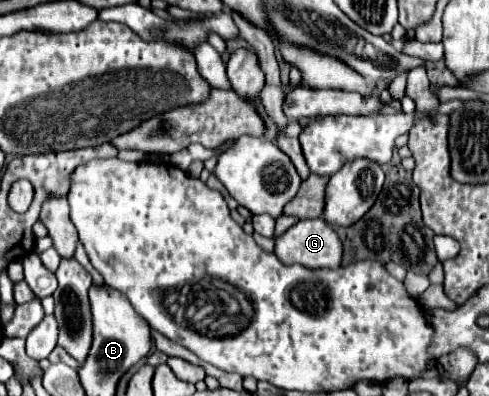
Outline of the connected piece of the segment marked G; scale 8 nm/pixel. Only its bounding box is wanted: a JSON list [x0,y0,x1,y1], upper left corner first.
[275,217,341,269]

